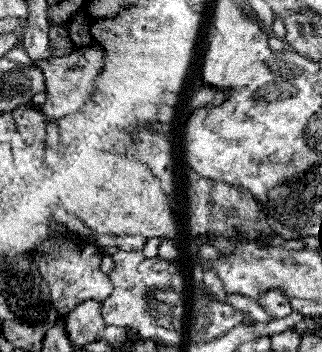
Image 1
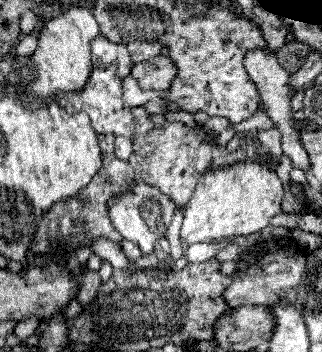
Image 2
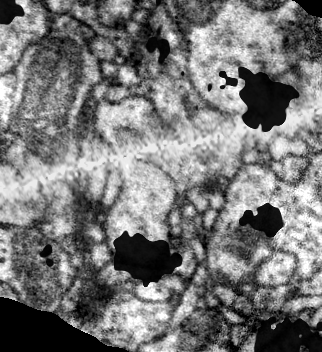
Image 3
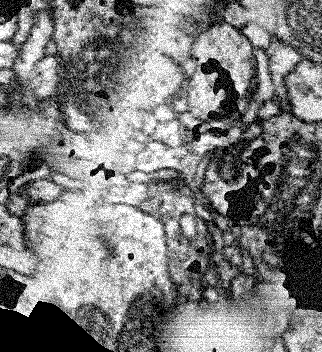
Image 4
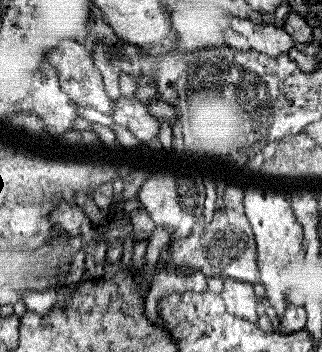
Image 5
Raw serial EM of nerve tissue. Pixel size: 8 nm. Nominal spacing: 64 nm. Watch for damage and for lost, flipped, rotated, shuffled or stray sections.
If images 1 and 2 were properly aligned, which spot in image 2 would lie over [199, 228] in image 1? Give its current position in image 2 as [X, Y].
[97, 236]

